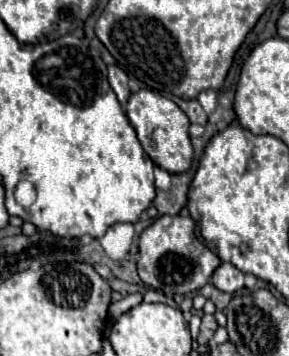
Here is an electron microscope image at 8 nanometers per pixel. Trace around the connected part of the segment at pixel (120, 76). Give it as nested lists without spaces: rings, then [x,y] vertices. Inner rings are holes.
[[[108,66],[108,82],[110,82],[114,94],[118,96],[118,102],[124,106],[126,100],[128,100],[128,96],[130,96],[128,76],[118,66]]]

